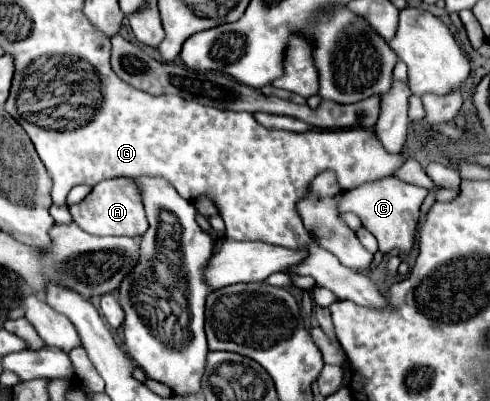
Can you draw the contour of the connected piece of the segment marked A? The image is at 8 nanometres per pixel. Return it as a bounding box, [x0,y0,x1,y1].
[68,177,148,237]

